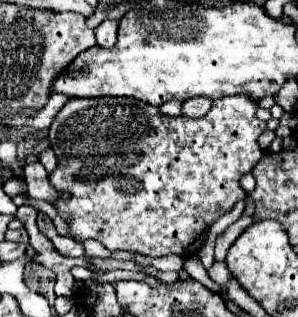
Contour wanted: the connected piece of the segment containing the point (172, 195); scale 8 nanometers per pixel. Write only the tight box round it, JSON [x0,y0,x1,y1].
[48,94,266,256]

